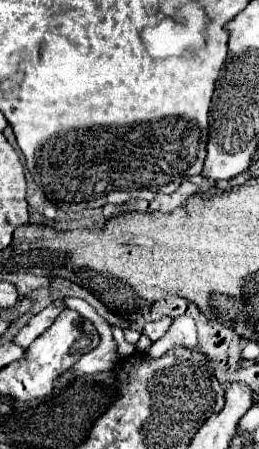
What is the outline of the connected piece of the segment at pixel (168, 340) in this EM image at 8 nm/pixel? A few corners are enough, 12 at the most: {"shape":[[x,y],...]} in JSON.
{"shape":[[180,315],[172,321],[162,339],[160,351],[172,345],[196,347],[196,323]]}

